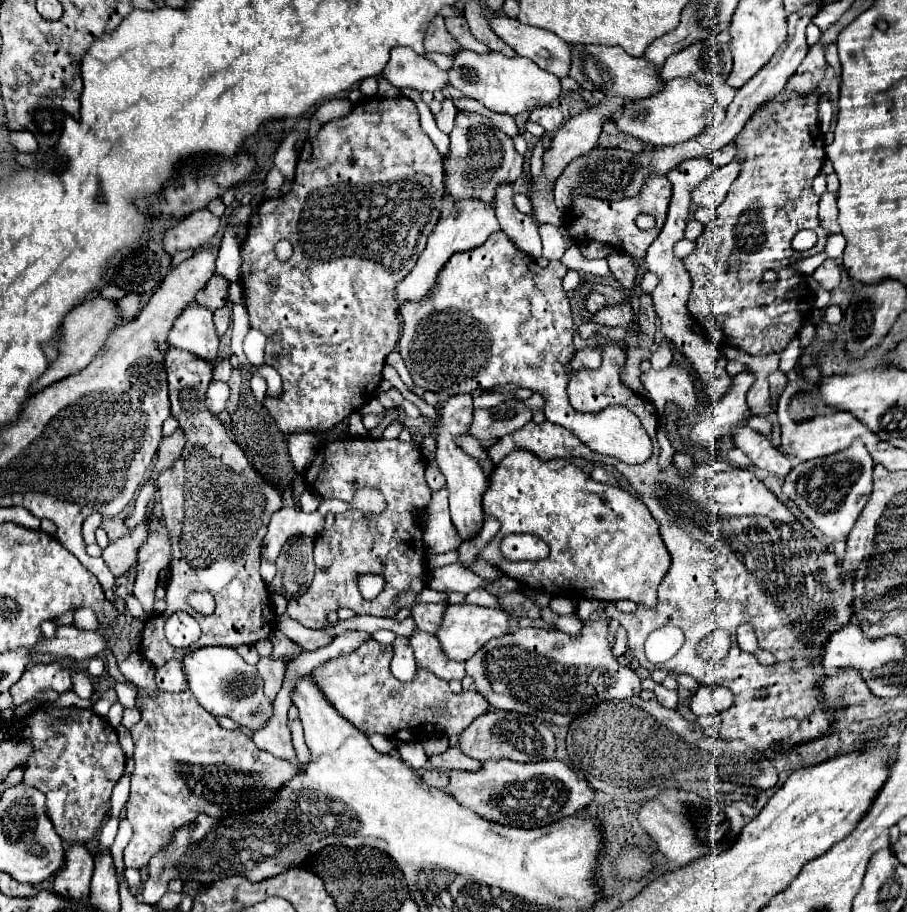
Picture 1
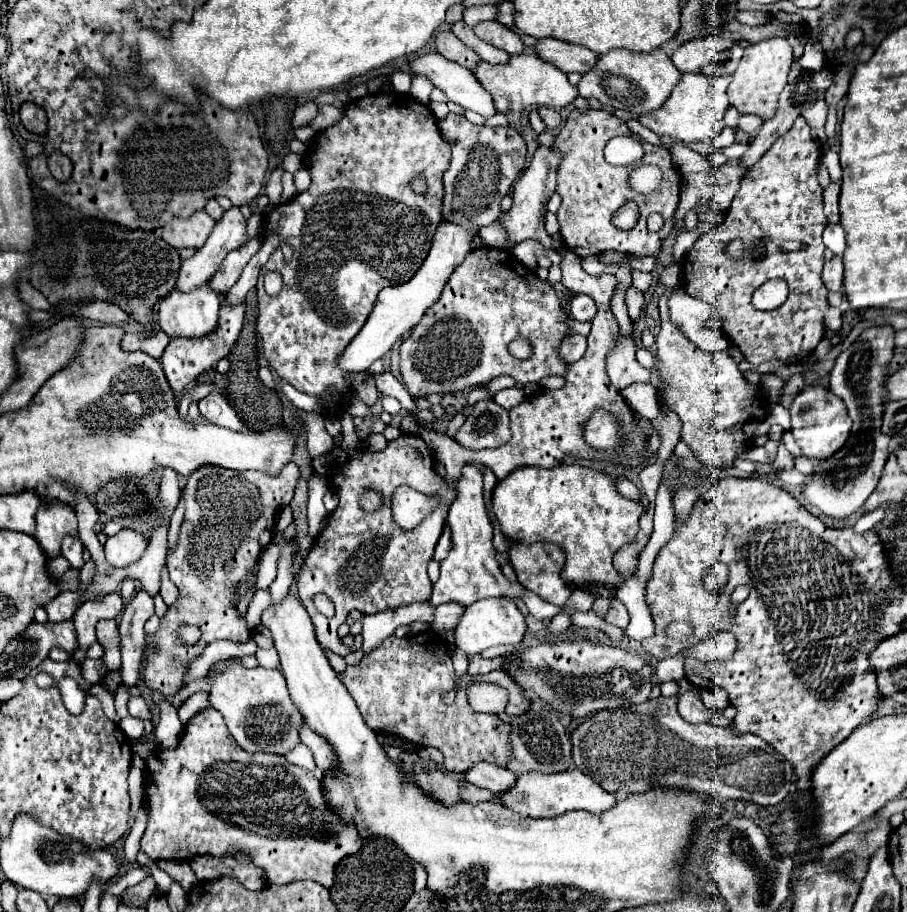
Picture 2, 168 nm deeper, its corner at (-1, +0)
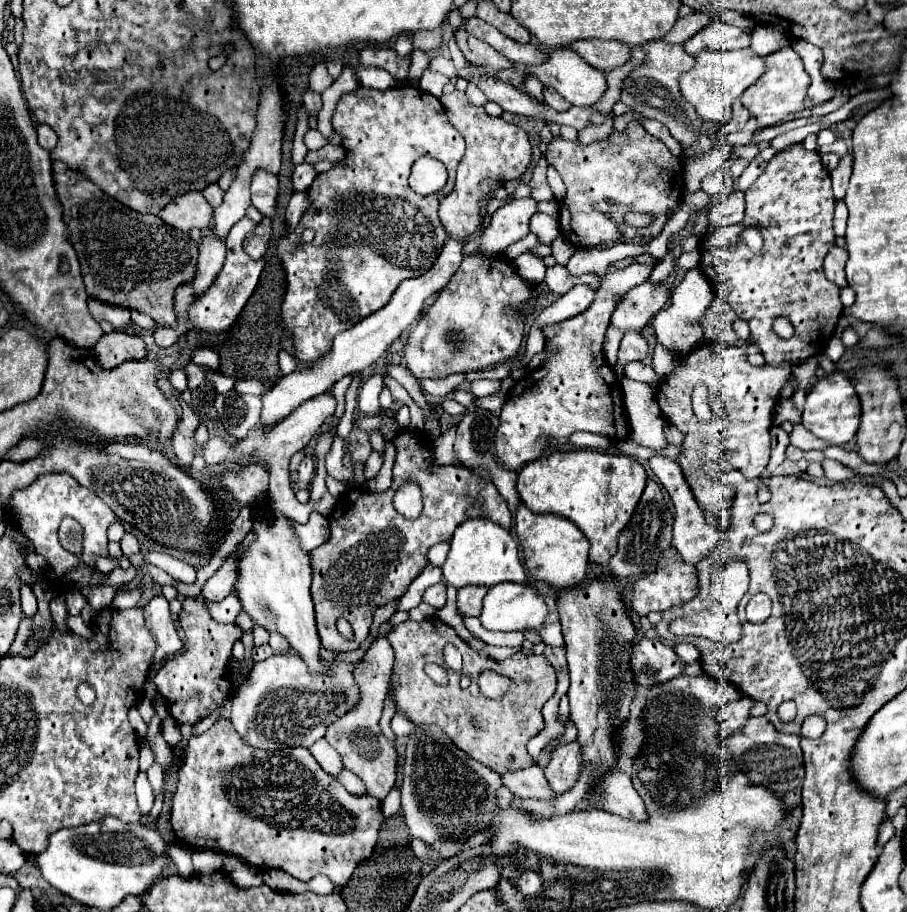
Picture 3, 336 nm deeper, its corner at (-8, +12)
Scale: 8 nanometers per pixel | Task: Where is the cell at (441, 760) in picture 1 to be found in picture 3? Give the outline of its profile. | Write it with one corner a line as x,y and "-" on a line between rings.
537,763
531,767
525,767
525,769
501,773
501,781
505,787
511,789
511,793
515,797
521,797
521,799
527,799
527,797
551,799
555,795
555,791
549,787
549,783

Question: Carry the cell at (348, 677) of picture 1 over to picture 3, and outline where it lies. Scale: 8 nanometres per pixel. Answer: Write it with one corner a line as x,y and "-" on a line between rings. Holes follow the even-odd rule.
405,621
399,627
395,627
387,635
393,651
395,651
395,663
391,671
391,685
389,693
393,693
395,699
395,709
397,713
405,715
409,721
415,725
437,725
445,735
469,757
475,761
487,765
489,769
497,773
521,769
533,765
531,755
527,753
527,741
537,735
545,723
541,715
541,707
549,697
553,697
557,689
557,677
551,667
551,663
543,655
525,655
525,653
513,653
505,661
495,661
491,657
479,657
457,633
453,627
441,625
437,621
-
447,643
457,645
457,649
463,655
463,669
461,675
471,677
471,687
465,691
459,689
459,675
447,671
449,675
449,685
441,687
433,683
431,677
423,671
425,663
439,663
445,667
443,661
443,647
-
485,669
501,671
505,675
511,675
513,685
509,693
499,699
491,701
485,699
477,691
477,675

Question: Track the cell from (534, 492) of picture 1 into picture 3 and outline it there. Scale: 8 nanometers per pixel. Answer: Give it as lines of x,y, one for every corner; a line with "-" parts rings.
591,449
553,451
527,463
517,477
521,503
537,515
561,515
575,523
589,541
589,561
607,565
617,553
619,531
629,523
645,489
647,473
633,457
607,455

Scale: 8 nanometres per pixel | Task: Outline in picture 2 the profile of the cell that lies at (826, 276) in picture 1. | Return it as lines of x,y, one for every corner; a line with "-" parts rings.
834,257
832,261
824,263
822,281
824,281
828,291
840,291
842,289
842,273
844,273
844,267
842,267
840,257

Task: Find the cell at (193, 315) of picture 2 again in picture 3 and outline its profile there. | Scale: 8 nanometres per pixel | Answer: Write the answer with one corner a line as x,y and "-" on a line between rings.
207,231
201,241
197,275
191,281
191,285
195,289
195,297
201,297
213,285
223,263
225,263
225,241
219,241
211,231

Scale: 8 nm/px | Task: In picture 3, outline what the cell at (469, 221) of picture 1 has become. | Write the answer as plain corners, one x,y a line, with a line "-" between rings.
447,237
437,261
433,263
433,267
425,275
413,277
413,279
405,279
397,287
397,291
391,295
391,299
389,299
389,303
385,307
381,307
373,315
365,317
363,321
359,321
351,329
339,333
335,337
335,341
333,341
331,353
325,355
321,361
313,363
311,367
305,367
301,371
293,371
291,375
281,377
279,383
263,395
263,413
261,413
261,421
259,423
261,425
277,423
279,419
287,417
295,407
299,407
303,401
313,399
313,397
317,397
321,393
327,393
333,387
333,383
337,383
341,377
345,377
349,373
355,373
355,371
361,371
361,369
367,369
369,365
373,365
389,349
389,345
405,329
409,329
417,321
421,309
425,307
425,301
431,295
437,295
449,283
449,279
459,269
461,261
463,261
463,241
459,241
455,237

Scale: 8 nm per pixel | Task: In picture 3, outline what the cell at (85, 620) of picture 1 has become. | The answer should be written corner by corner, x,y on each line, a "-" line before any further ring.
125,531
125,535
123,535
123,539
119,541
119,545
121,545
121,551
123,551
127,557
139,553
139,541
137,541
137,537
135,537
131,531

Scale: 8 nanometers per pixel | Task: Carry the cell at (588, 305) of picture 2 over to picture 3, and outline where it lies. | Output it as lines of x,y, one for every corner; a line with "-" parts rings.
575,285
571,291
561,295
553,305
549,305
545,311
539,313
535,323
529,331
529,345
541,349
541,327
553,325
565,319
571,319
579,313
583,313
595,299
595,291
589,285

